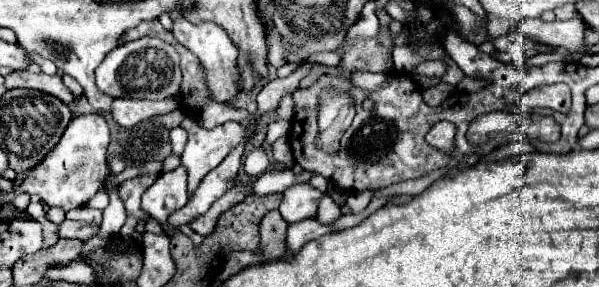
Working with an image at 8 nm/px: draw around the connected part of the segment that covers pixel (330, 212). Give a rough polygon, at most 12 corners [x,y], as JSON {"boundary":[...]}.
{"boundary":[[328,194],[320,198],[318,220],[330,224],[342,216]]}

